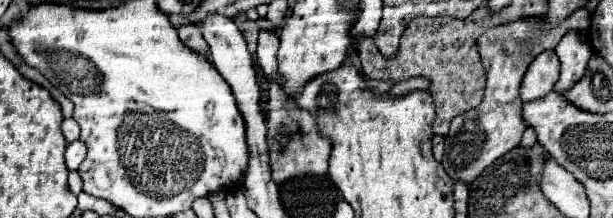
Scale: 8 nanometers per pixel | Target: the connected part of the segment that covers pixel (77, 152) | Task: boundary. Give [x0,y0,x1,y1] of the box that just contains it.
[65,141,87,171]

